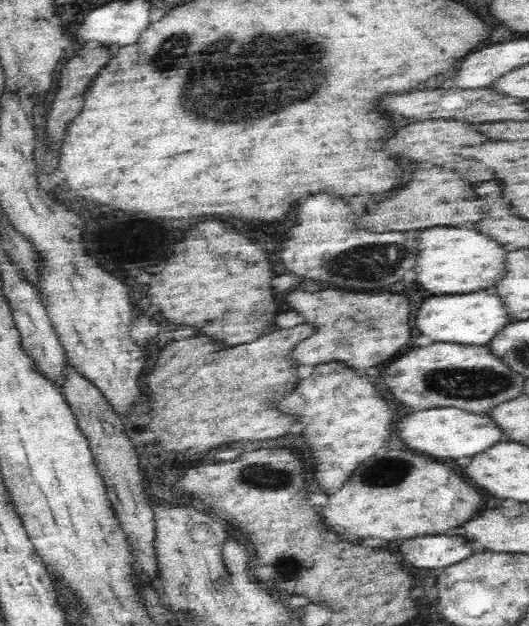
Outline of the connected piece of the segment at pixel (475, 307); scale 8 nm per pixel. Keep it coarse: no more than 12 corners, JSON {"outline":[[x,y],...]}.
{"outline":[[488,289],[427,297],[413,329],[483,346],[509,319]]}

